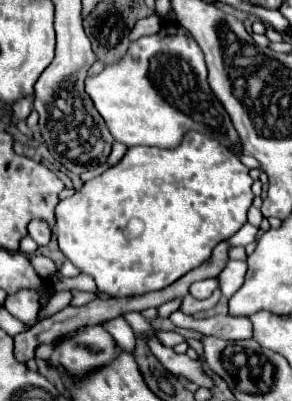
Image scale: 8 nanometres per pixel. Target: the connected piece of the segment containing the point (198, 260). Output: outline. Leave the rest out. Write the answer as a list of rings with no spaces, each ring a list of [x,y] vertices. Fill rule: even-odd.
[[[188,131],[174,149],[130,147],[116,165],[58,203],[53,232],[62,253],[82,273],[90,275],[100,291],[112,297],[144,295],[172,285],[202,265],[220,241],[230,239],[246,223],[246,213],[254,199],[250,185],[248,167],[228,147],[204,137],[204,133]]]

